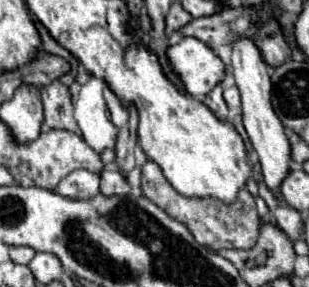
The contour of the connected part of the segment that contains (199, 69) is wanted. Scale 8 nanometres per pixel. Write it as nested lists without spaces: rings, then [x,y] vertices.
[[[183,38],[175,46],[169,46],[167,60],[191,96],[205,96],[223,80],[225,66],[221,58],[201,40]]]

